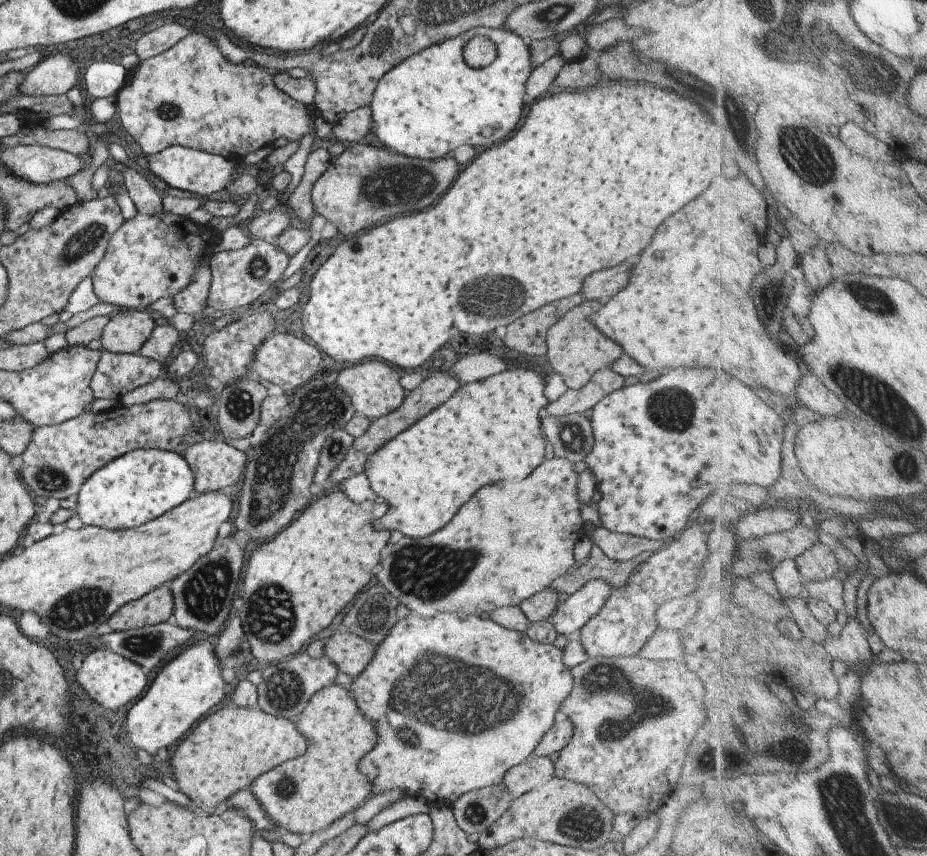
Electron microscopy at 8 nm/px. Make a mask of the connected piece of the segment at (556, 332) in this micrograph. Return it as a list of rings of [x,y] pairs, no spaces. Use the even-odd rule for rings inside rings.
[[[573,308],[564,316],[561,316],[555,324],[551,324],[546,331],[547,362],[553,371],[572,389],[583,387],[595,370],[608,368],[611,362],[615,362],[621,356],[621,348],[615,346],[615,342],[607,340],[593,324],[591,320],[581,316],[581,308]]]

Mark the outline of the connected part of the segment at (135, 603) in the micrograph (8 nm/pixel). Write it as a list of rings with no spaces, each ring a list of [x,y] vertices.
[[[163,585],[139,599],[127,602],[113,612],[106,623],[112,631],[127,631],[171,621],[172,614],[171,592],[168,585]]]

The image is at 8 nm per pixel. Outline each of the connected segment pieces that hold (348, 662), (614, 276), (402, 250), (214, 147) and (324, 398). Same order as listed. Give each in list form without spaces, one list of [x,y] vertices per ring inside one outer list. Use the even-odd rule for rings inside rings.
[[[344,629],[334,631],[323,644],[323,656],[327,656],[339,672],[350,677],[359,676],[373,654],[375,645]]]
[[[631,260],[623,262],[615,268],[607,268],[601,272],[593,272],[591,276],[587,276],[581,284],[581,294],[587,300],[605,300],[611,298],[625,282],[627,282],[627,272],[631,268]]]
[[[429,207],[417,213],[417,220],[415,213],[401,215],[371,228],[368,234],[361,231],[346,238],[317,268],[307,285],[307,302],[301,316],[303,334],[337,362],[378,359],[403,371],[417,368],[450,339],[454,327],[451,308],[455,308],[459,288],[463,288],[463,280],[455,280],[455,272],[463,264],[463,256],[467,256],[467,240],[443,224],[443,220],[437,220]],[[415,226],[431,230],[431,234],[423,234],[423,246]]]
[[[191,32],[191,34],[183,36],[179,42],[175,42],[169,50],[165,50],[163,53],[157,54],[156,56],[151,56],[151,58],[147,58],[146,60],[139,61],[135,68],[133,67],[129,70],[128,76],[125,82],[123,82],[123,86],[121,86],[114,95],[115,112],[117,112],[117,116],[119,116],[119,122],[123,132],[128,137],[127,144],[132,146],[138,145],[145,157],[151,157],[165,148],[177,145],[181,147],[187,146],[187,148],[197,148],[199,151],[203,150],[205,153],[218,155],[229,161],[238,162],[247,154],[251,154],[279,138],[285,138],[285,140],[295,142],[299,141],[303,134],[312,134],[314,132],[313,124],[311,124],[309,116],[305,114],[306,106],[296,102],[279,88],[275,88],[273,75],[274,74],[270,74],[269,71],[263,68],[263,66],[257,66],[257,64],[252,64],[251,66],[249,66],[249,64],[245,66],[243,62],[237,64],[237,66],[235,66],[235,64],[229,64],[229,62],[217,52],[217,48],[207,40],[207,36],[203,36],[203,34],[193,34],[193,32]]]
[[[320,371],[319,374],[316,374],[312,377],[308,382],[305,382],[302,386],[299,386],[298,389],[295,390],[295,394],[292,396],[292,400],[288,404],[287,410],[284,414],[271,426],[268,431],[263,434],[263,438],[261,442],[247,452],[247,462],[244,467],[243,473],[243,486],[241,486],[241,496],[239,496],[239,501],[237,504],[237,517],[234,519],[234,524],[237,524],[237,528],[239,530],[243,530],[243,532],[247,532],[247,536],[251,538],[251,540],[255,540],[255,542],[259,542],[259,544],[263,544],[263,542],[267,542],[267,540],[271,540],[277,532],[281,532],[294,517],[303,510],[303,508],[307,508],[309,503],[312,501],[313,497],[311,492],[309,492],[309,486],[311,486],[311,481],[314,480],[315,468],[317,467],[317,462],[319,458],[319,454],[321,452],[322,443],[325,442],[327,436],[332,434],[333,432],[337,432],[337,430],[344,429],[345,424],[356,415],[355,410],[353,409],[353,404],[351,404],[351,400],[349,400],[349,396],[335,384],[335,378],[337,378],[337,374],[335,372],[329,372],[329,374],[325,374],[325,372]]]

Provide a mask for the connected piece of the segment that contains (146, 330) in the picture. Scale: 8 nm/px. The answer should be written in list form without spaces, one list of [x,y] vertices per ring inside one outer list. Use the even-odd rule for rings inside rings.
[[[127,309],[113,313],[101,337],[102,349],[113,354],[138,353],[154,328],[147,312]]]

